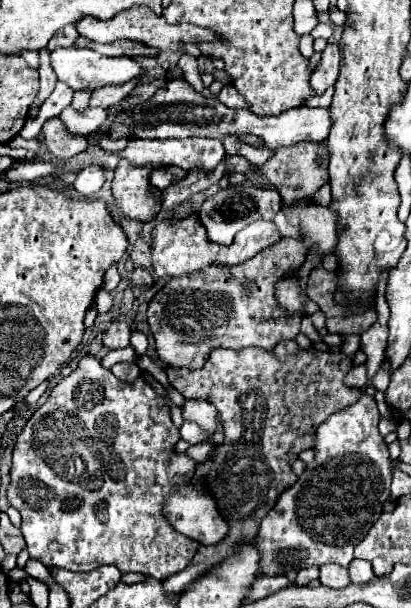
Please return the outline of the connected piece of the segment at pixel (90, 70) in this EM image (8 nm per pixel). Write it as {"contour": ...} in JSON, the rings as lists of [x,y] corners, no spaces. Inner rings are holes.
{"contour":[[[132,46],[130,50],[126,50],[120,56],[102,56],[98,52],[92,52],[88,48],[58,48],[54,52],[50,52],[50,60],[52,60],[52,68],[58,76],[58,80],[66,82],[72,90],[96,90],[102,86],[110,86],[110,84],[126,84],[134,78],[140,78],[146,74],[146,70],[134,60],[136,56],[156,56],[156,50],[150,50],[146,46]]]}

